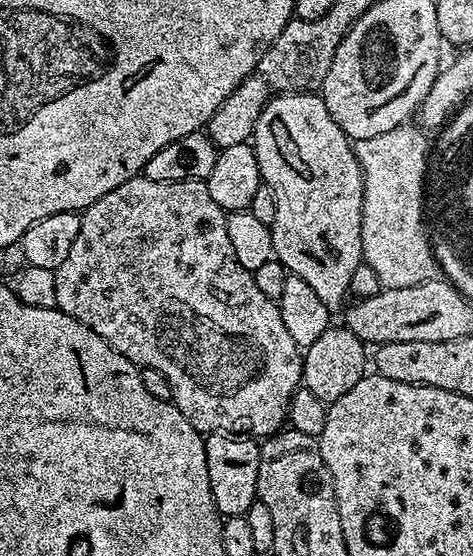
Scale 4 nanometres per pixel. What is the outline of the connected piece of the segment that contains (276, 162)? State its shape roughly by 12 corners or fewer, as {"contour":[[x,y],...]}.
{"contour":[[317,94],[274,96],[251,143],[274,257],[340,309],[365,176]]}

